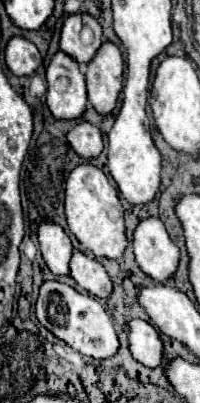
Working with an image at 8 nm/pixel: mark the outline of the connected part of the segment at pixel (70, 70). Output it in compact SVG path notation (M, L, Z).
M58 51L46 69L46 79L46 103L54 119L64 121L82 117L86 111L86 83L78 63Z

